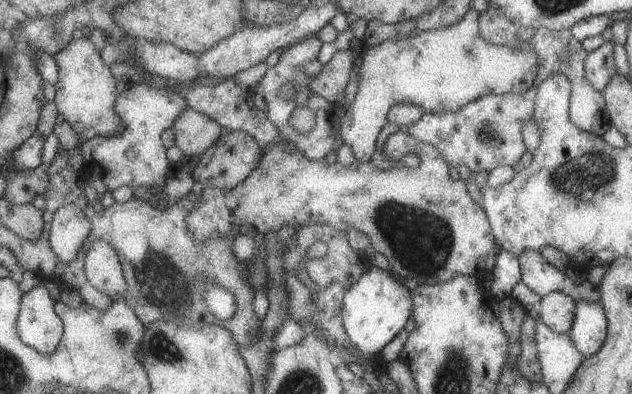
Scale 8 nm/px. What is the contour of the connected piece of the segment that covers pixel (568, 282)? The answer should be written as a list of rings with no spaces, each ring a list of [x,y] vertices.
[[[522,250],[517,258],[522,283],[536,295],[542,297],[550,292],[562,292],[574,301],[595,302],[599,299],[599,291],[590,282],[575,284],[565,273],[550,265],[538,250]]]

